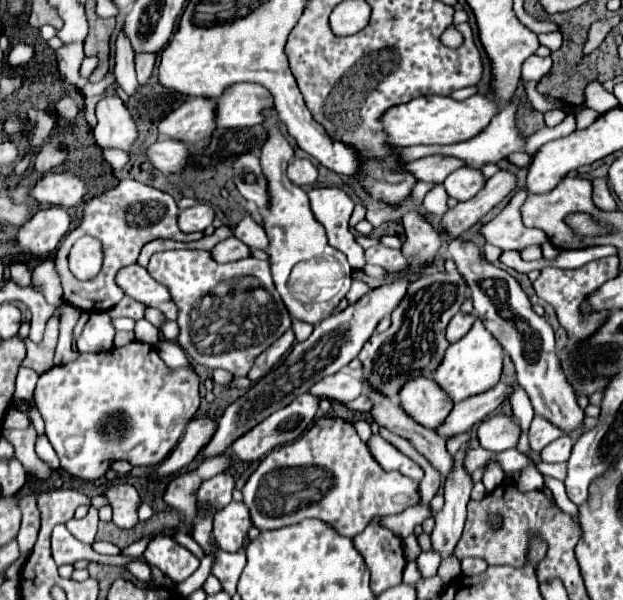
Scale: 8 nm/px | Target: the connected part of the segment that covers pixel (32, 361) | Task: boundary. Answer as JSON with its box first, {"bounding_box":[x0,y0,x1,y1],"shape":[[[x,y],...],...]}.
{"bounding_box":[23,314,59,374],"shape":[[[53,314],[51,322],[47,322],[41,344],[33,344],[31,340],[25,340],[27,356],[23,360],[23,366],[33,368],[37,374],[47,372],[53,366],[53,352],[55,352],[57,336],[59,336],[59,314]]]}

